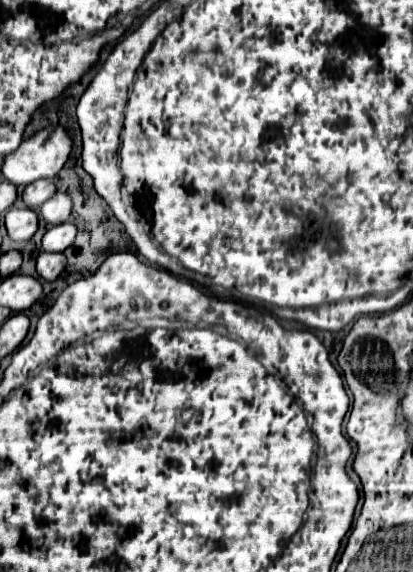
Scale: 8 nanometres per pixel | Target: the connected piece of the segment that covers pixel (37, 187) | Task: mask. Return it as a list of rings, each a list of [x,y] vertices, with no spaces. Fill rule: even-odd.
[[[36,180],[24,188],[22,198],[30,210],[38,210],[48,198],[54,196],[54,192],[56,186],[52,184],[52,180]]]

